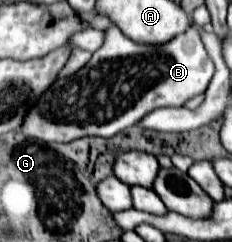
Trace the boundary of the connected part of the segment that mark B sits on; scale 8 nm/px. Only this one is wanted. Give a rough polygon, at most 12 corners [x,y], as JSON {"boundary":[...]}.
{"boundary":[[117,26],[31,108],[41,142],[111,138],[203,94],[197,28],[143,46]]}

